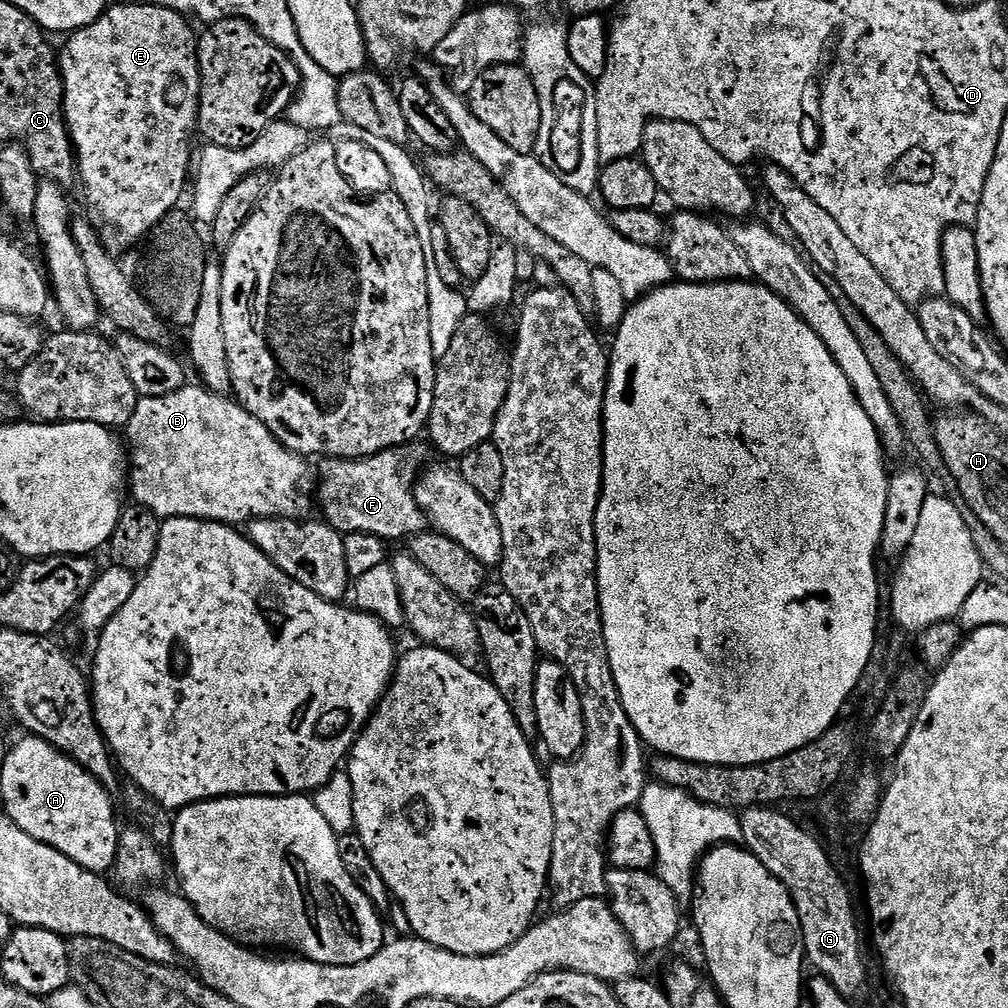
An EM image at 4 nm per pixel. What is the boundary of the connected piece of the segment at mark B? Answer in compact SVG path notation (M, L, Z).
M196 382L185 384L182 390L174 394L166 394L162 398L150 398L149 396L137 399L136 409L130 418L126 429L126 452L130 457L130 496L135 503L140 504L146 510L150 510L161 518L170 516L181 516L182 518L194 518L195 520L213 520L219 524L229 526L244 526L250 520L257 520L258 517L270 518L271 516L284 516L288 520L302 520L311 517L314 512L314 500L310 495L311 482L308 482L308 464L305 457L297 456L290 451L254 414L250 414L242 405L236 403L235 399L219 392L211 392L208 388Z

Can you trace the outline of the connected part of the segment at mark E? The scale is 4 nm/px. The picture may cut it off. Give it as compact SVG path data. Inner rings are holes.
M155 2L115 4L105 8L104 13L93 24L80 28L65 39L68 41L65 42L64 49L62 47L59 49L58 63L60 77L64 79L64 120L68 123L68 133L76 154L78 180L81 185L84 183L84 196L92 207L91 215L106 229L109 241L112 239L116 244L136 244L144 235L147 237L179 205L176 203L183 198L184 187L187 184L189 187L190 184L190 169L194 164L192 132L194 136L200 119L200 64L196 61L198 36L195 31L192 33L192 28L188 25L189 17L185 13L176 12L172 8L163 8Z

